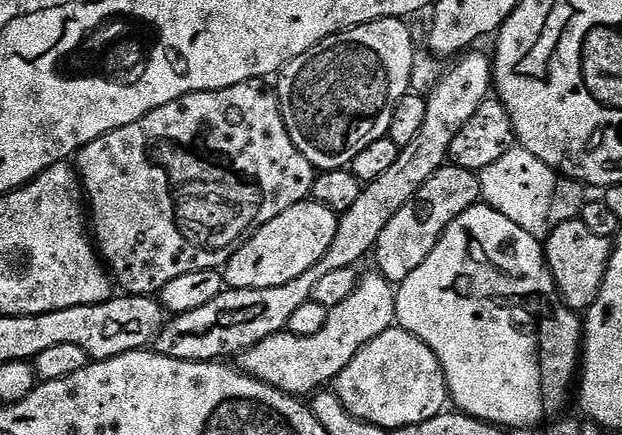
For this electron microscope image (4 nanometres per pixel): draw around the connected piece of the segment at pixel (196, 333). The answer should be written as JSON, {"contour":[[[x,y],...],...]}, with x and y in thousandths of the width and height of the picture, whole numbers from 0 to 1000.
{"contour":[[[764,117],[735,133],[728,143],[735,145],[722,163],[719,156],[709,170],[707,189],[686,211],[685,278],[678,278],[678,297],[672,297],[672,315],[666,315],[666,324],[659,324],[659,333],[643,340],[640,370],[633,370],[633,379],[627,379],[627,389],[621,389],[621,398],[614,398],[614,407],[590,423],[580,437],[576,462],[569,462],[569,471],[563,471],[563,480],[550,487],[545,497],[543,536],[537,545],[531,572],[524,572],[524,591],[518,591],[518,600],[511,600],[498,618],[492,618],[492,628],[486,628],[486,637],[473,637],[473,646],[460,646],[460,655],[441,655],[441,664],[383,664],[381,669],[363,664],[355,678],[344,683],[344,692],[331,692],[331,701],[323,701],[320,710],[305,710],[305,720],[275,726],[265,740],[256,770],[251,772],[248,805],[267,821],[310,825],[314,834],[360,830],[365,828],[365,816],[384,821],[392,814],[395,802],[415,793],[415,784],[428,784],[428,775],[452,768],[461,754],[466,726],[482,703],[498,694],[516,637],[526,637],[527,630],[539,628],[542,618],[571,616],[577,595],[585,595],[590,586],[593,593],[600,584],[608,545],[614,545],[614,526],[621,526],[621,517],[627,517],[633,490],[640,490],[640,480],[646,480],[646,471],[653,471],[653,462],[664,457],[672,444],[672,434],[678,434],[678,425],[685,425],[685,416],[691,416],[691,407],[698,407],[698,398],[704,398],[704,389],[722,372],[720,354],[730,315],[736,306],[743,306],[743,287],[749,287],[749,278],[756,278],[756,269],[762,269],[762,260],[768,260],[768,251],[788,225],[788,211],[794,200],[791,136],[778,129],[772,117]]]}

